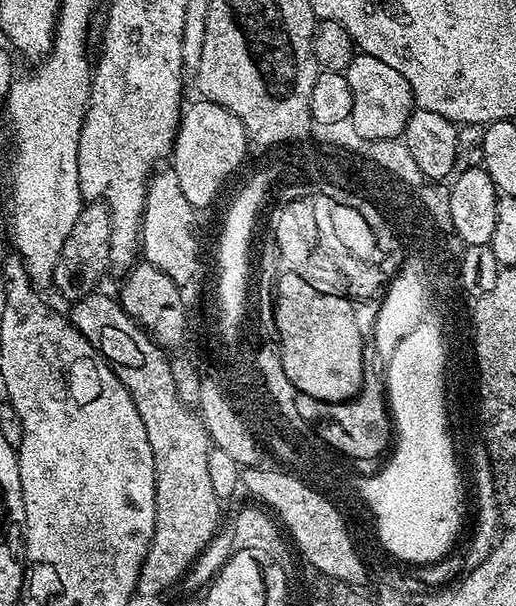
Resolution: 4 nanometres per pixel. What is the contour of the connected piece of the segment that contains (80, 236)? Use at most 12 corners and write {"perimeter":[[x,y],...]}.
{"perimeter":[[85,204],[60,249],[52,285],[77,301],[108,272],[111,215]]}

